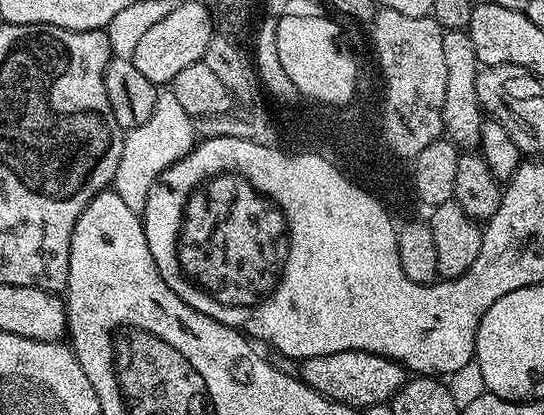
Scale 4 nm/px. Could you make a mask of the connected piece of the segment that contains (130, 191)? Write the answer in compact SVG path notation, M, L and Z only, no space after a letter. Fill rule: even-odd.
M173 92L159 93L152 116L136 128L125 131L120 152L120 164L116 168L112 188L128 204L128 208L142 211L148 200L148 192L154 187L158 175L163 174L176 160L180 160L196 145L195 119L190 117Z

